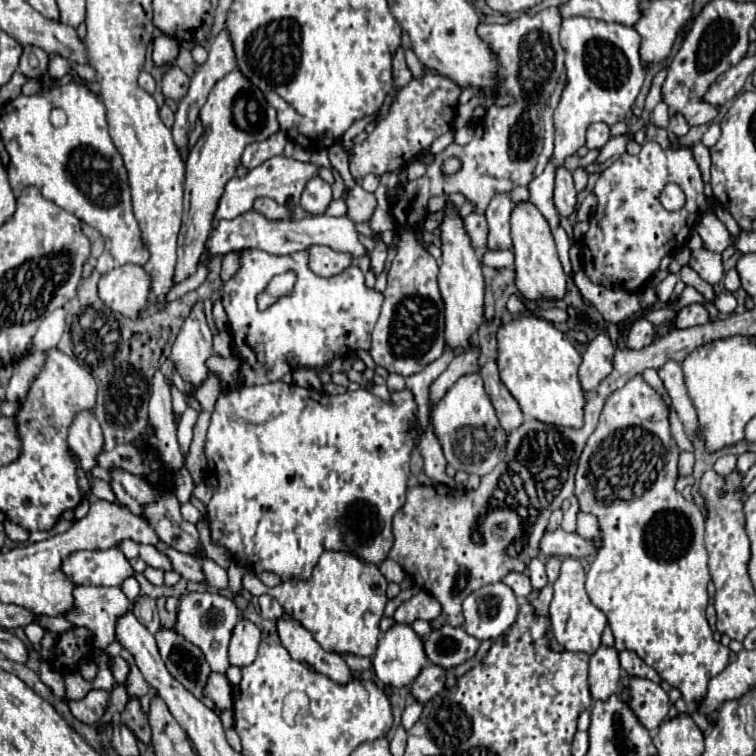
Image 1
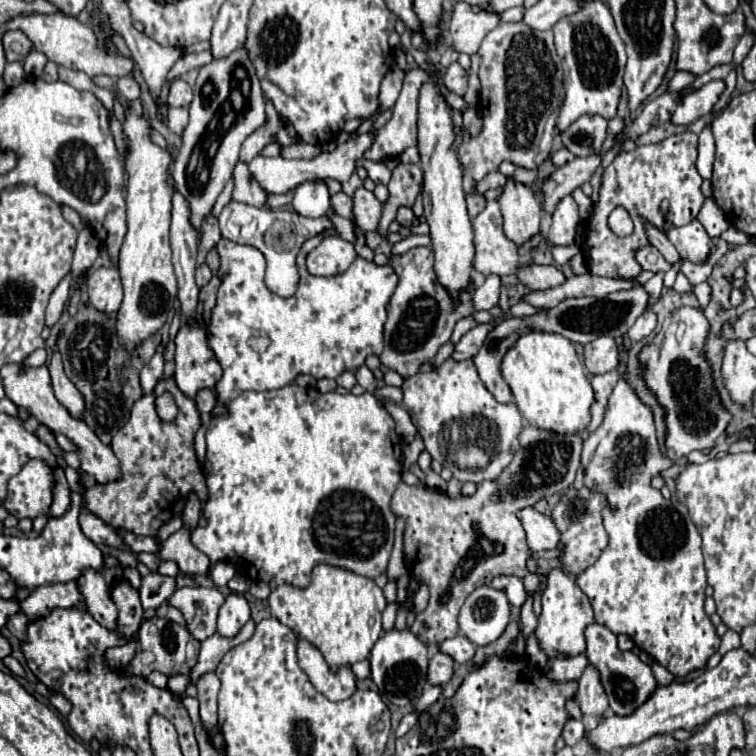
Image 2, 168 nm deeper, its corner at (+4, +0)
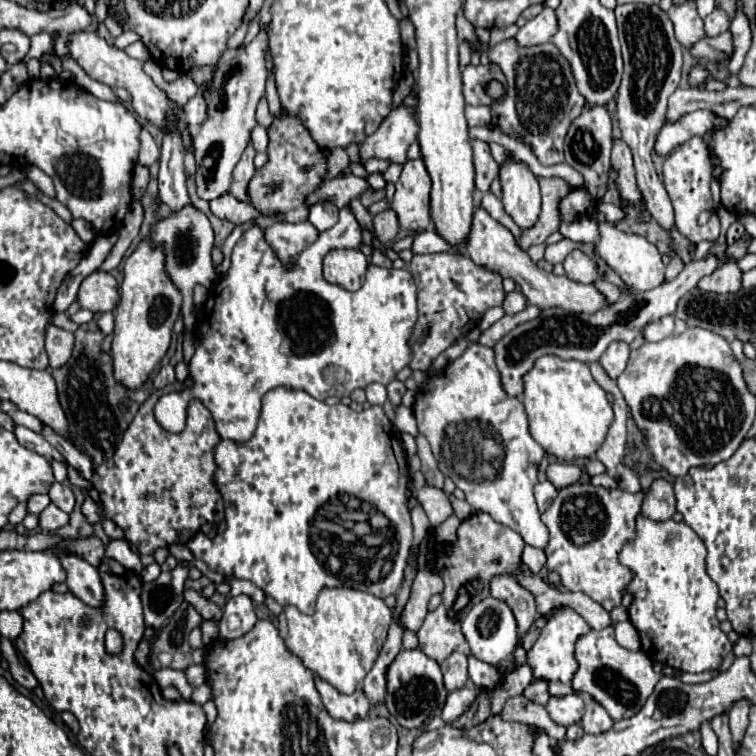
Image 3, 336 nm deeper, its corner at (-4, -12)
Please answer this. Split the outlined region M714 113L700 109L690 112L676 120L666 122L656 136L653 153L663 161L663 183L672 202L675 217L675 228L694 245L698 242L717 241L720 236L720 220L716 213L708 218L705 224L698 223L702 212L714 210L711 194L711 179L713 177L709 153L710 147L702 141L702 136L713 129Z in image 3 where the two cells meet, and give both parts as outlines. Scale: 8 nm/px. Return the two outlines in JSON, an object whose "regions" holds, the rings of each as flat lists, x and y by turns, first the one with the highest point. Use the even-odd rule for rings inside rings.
{"regions":[[[700,109,676,120,666,122,656,136,653,153,663,160,678,146,694,137,702,137,713,129,714,113]],[[694,137,678,146,663,161,663,183,674,209,675,228,694,245,703,240,716,242,721,231,719,217,714,212,708,222,698,223,698,216,702,212,714,210,715,207,711,194,713,165,709,157,710,152,710,147,702,141,702,137]]]}

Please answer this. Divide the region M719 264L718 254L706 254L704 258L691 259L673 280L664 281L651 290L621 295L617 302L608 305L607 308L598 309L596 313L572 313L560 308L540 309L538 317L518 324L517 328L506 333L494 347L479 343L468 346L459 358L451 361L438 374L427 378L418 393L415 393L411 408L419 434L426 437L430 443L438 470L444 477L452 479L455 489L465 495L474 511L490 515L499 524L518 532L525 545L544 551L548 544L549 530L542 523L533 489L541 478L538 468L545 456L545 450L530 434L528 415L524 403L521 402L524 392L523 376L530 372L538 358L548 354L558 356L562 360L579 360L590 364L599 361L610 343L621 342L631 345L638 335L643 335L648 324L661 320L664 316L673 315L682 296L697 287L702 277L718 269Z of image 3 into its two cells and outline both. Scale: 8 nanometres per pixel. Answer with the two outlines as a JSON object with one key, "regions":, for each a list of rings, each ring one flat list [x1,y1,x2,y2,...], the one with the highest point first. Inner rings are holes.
{"regions":[[[716,253,706,254,704,258,697,260,691,259,673,280,664,281,651,290,621,295,617,302,608,305,607,308,598,309,596,313,572,313,560,308,540,309,538,317,518,324,517,328,506,333,493,347,495,364,507,395,522,396,523,376,530,372,536,360,542,356,550,354,562,360,579,360,590,364,599,361,610,343,621,342,631,345,638,335,643,335,648,324,661,320,664,316,673,315,682,296,697,287,702,277,718,269,719,264,720,258]],[[479,343,468,346,459,358,451,361,438,374,427,378,418,393,415,393,411,409,419,434,430,443,438,470,444,477,452,479,455,489,465,495,472,509,484,512,499,524,518,532,525,545,544,551,548,544,549,530,542,523,533,489,541,478,538,468,545,450,530,434,528,415,521,397,507,395,504,390,495,364,493,347]]]}

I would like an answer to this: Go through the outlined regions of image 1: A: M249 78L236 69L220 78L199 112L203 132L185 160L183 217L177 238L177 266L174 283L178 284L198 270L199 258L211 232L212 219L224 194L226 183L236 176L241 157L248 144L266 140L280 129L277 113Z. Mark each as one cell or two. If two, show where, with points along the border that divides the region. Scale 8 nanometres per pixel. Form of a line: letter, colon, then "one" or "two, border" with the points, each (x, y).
A: one

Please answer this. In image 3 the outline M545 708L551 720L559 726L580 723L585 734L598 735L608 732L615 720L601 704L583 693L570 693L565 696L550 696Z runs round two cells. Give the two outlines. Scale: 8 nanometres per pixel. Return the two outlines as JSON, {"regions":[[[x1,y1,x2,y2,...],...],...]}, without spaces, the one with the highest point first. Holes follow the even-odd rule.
{"regions":[[[570,693,565,696,550,696,545,708,551,720,559,726,568,726,580,723,585,711,581,693]],[[583,694,582,699,585,702,585,711,580,720,580,724,584,729,585,734,598,735,600,733,608,732,615,720,610,718,610,715,601,704,598,704,596,700,593,700,587,694]]]}

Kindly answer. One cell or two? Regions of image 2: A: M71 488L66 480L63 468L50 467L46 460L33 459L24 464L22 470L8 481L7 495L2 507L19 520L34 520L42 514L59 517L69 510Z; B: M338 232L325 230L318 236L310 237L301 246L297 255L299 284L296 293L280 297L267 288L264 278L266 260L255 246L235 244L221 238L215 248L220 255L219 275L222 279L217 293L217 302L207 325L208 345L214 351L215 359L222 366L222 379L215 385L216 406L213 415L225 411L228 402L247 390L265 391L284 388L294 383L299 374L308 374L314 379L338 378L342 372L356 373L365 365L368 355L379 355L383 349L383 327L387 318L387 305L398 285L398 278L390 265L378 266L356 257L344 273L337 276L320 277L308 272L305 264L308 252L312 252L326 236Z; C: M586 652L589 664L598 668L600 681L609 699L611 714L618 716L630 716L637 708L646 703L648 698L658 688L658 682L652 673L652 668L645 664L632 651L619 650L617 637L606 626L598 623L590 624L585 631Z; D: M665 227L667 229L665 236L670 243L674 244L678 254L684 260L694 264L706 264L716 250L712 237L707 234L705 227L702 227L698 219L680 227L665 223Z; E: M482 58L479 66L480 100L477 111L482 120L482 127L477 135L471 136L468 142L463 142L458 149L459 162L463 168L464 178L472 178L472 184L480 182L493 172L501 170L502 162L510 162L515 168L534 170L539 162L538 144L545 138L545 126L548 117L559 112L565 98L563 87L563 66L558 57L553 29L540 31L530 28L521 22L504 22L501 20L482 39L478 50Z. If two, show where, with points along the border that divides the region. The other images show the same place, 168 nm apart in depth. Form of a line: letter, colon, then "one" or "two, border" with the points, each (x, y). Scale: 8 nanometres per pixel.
A: two, border (55, 467), (53, 469), (53, 499), (49, 506), (49, 513)
B: one
C: one
D: one
E: one

